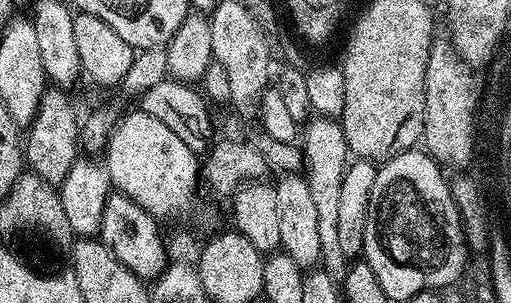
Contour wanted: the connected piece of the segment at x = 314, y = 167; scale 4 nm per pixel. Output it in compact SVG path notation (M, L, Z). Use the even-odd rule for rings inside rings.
M313 116L302 129L302 148L305 181L317 212L318 239L322 269L332 277L334 283L341 284L349 267L348 256L343 253L337 240L337 206L340 203L340 181L348 166L350 150L343 135L341 124L329 116Z

